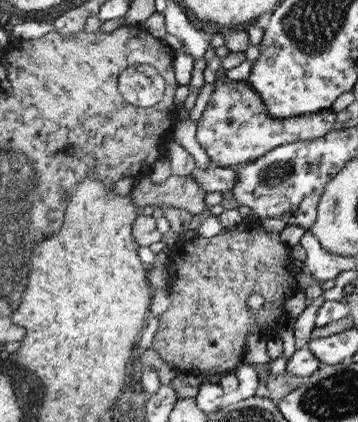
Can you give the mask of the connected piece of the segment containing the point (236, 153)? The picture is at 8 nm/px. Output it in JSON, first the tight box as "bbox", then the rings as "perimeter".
{"bbox":[197,76,336,168],"perimeter":[[[226,76],[222,84],[218,84],[213,91],[203,115],[197,121],[197,140],[206,151],[212,164],[220,167],[236,168],[242,164],[250,164],[270,152],[276,146],[290,144],[291,142],[315,139],[324,136],[333,129],[336,122],[336,113],[332,109],[322,112],[313,112],[306,115],[279,119],[272,116],[267,105],[263,103],[263,97],[246,80],[232,80]]]}

